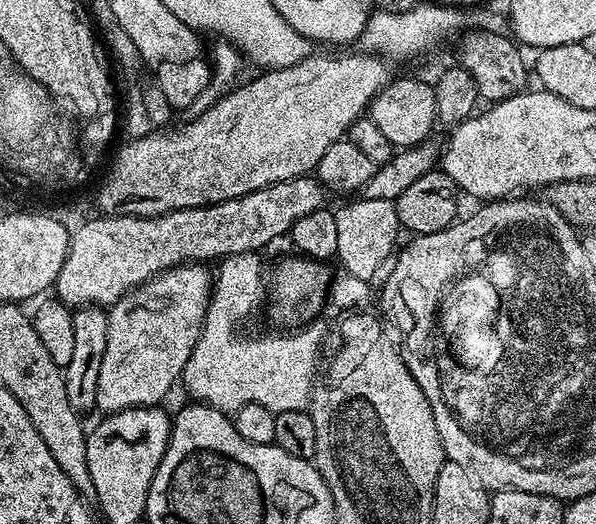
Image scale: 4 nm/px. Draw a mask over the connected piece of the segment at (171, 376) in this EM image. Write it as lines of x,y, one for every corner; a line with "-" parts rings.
195,262
170,268
159,276
152,276
146,283
134,288
116,303
109,305
108,346
104,346
104,362
100,362
100,378
96,378
96,408
102,414
123,412
129,408
152,408
163,403
162,399
182,379
182,371
202,333
206,311
210,305
212,272
205,263

